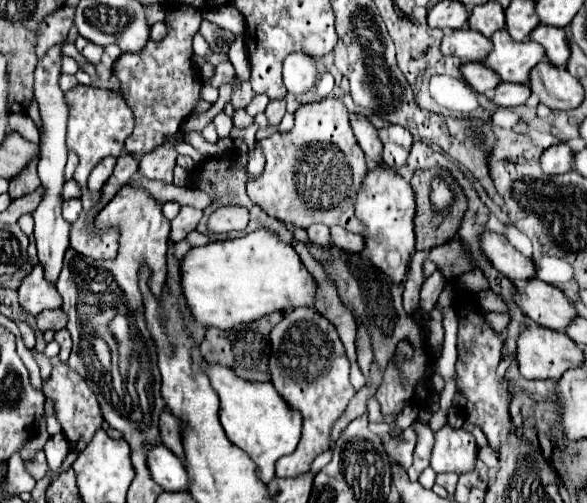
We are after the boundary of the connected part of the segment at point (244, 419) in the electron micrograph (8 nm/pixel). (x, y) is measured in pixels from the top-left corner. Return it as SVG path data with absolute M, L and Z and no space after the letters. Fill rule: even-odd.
M203 363L203 367L211 379L213 389L219 393L219 419L229 441L255 461L261 481L269 483L275 477L275 461L283 455L293 453L301 439L301 413L293 411L271 383L249 383L221 365Z

